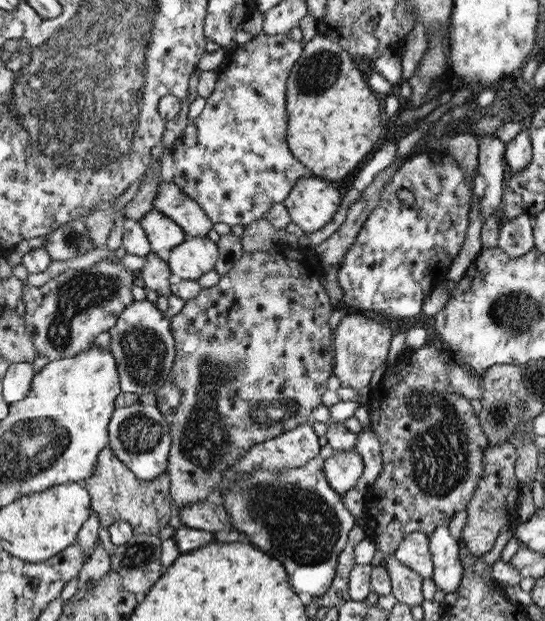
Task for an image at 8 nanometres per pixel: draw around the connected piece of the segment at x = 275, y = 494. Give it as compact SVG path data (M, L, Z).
M320 456L299 468L262 468L252 474L242 474L236 486L218 496L234 530L245 533L250 543L262 551L270 551L274 559L286 563L294 591L316 597L326 594L332 587L337 575L336 561L359 519L346 509L340 495L330 487L324 477L324 461Z

